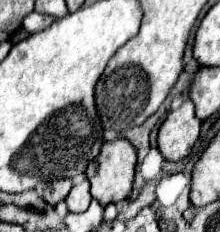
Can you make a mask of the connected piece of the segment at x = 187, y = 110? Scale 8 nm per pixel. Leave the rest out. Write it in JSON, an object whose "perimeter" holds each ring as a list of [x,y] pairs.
{"perimeter":[[[184,101],[180,109],[170,111],[158,131],[158,149],[168,161],[182,161],[190,155],[200,137],[202,121],[194,113],[194,103]]]}

